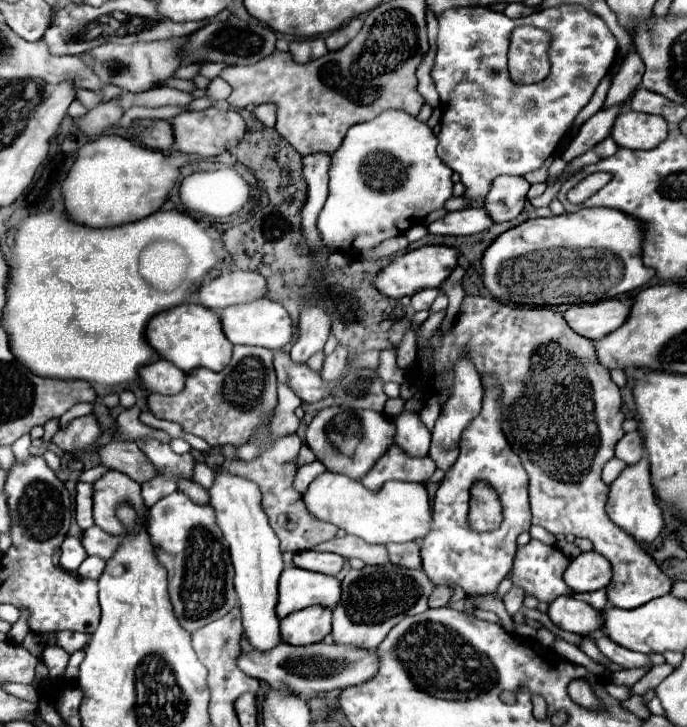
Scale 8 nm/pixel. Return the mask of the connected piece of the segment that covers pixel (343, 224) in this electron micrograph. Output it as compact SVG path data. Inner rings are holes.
M383 111L379 117L367 121L367 123L359 123L359 125L353 125L349 131L347 131L347 137L343 139L341 147L333 153L333 161L331 161L331 167L329 167L329 197L327 197L327 203L323 207L323 211L319 213L319 221L317 221L317 229L321 231L323 239L327 243L333 243L333 247L337 251L343 251L343 253L351 253L351 257L355 257L355 251L363 251L363 249L371 249L375 247L377 243L381 243L383 239L389 239L389 237L397 237L401 233L405 233L409 227L417 225L423 221L423 217L435 209L441 209L443 203L453 195L453 181L451 181L451 175L453 171L437 157L435 153L435 147L437 147L437 137L433 135L433 131L417 121L415 117L411 115L405 115L405 111Z

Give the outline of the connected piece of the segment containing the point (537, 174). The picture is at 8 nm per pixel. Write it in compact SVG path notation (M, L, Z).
M549 157L545 163L543 163L543 167L541 169L537 169L537 171L533 171L533 173L529 173L529 175L523 175L529 183L543 183L543 181L547 181L547 169L549 169L549 165L553 163L553 157Z

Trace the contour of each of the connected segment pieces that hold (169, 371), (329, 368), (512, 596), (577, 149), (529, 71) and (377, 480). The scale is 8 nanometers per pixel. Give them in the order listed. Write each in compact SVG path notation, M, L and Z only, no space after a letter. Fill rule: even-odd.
M165 359L141 367L139 379L147 391L161 395L177 395L185 385L185 373Z
M337 345L333 353L325 355L323 369L321 369L321 377L323 377L325 381L333 381L333 379L337 379L337 377L341 375L343 367L347 365L347 355L349 355L349 351L347 351L345 345Z
M513 585L513 587L511 587L511 591L503 597L503 603L505 603L505 607L507 607L509 615L517 613L517 611L523 607L524 598L525 594L523 589L521 589L521 587L517 587L517 585Z
M623 103L621 105L615 105L615 107L607 107L607 109L601 109L597 111L591 119L587 119L581 129L577 131L577 135L573 137L573 141L569 143L569 147L565 149L565 153L561 155L565 161L571 161L573 157L585 153L589 147L597 145L601 139L605 139L609 133L611 133L611 127L613 127L613 121L615 117L621 113L623 109Z
M519 27L511 35L509 75L513 83L537 83L549 73L549 35L535 27Z
M397 443L389 447L389 451L373 465L369 475L361 479L365 487L371 491L379 491L387 481L419 481L425 483L433 477L437 465L429 455L411 457Z

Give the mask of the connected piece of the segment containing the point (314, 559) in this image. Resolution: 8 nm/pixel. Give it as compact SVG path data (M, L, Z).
M299 551L293 557L293 563L301 569L325 573L325 575L337 575L345 563L341 555L335 553L319 553L319 551Z

